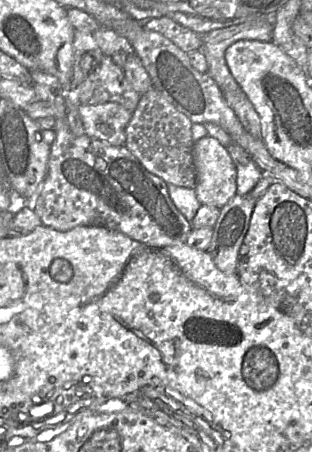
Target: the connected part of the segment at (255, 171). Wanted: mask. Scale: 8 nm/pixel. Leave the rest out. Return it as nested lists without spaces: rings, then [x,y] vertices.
[[[237,143],[226,148],[237,169],[237,195],[247,195],[263,177],[263,172],[250,155]]]

